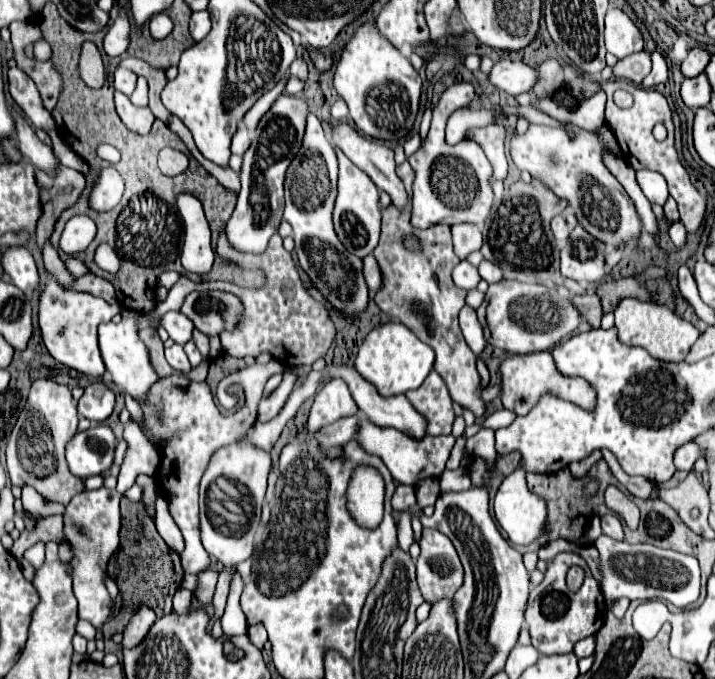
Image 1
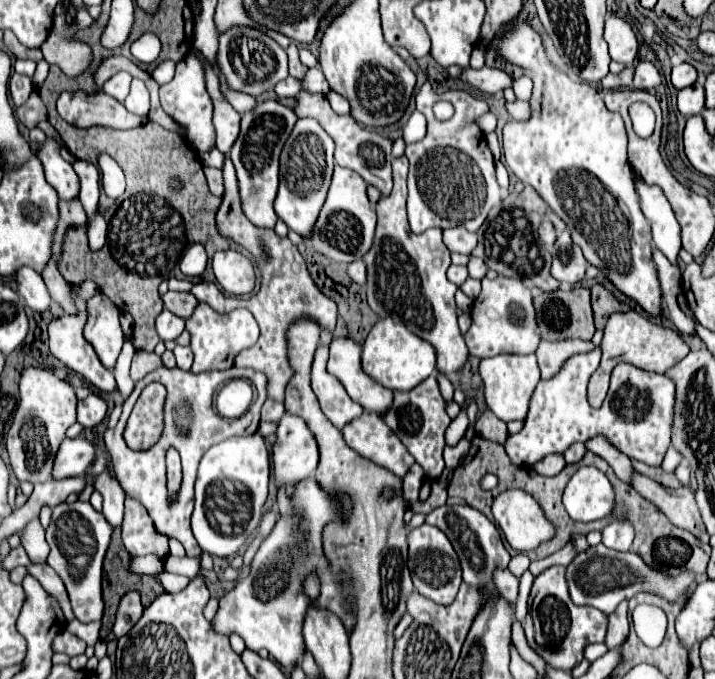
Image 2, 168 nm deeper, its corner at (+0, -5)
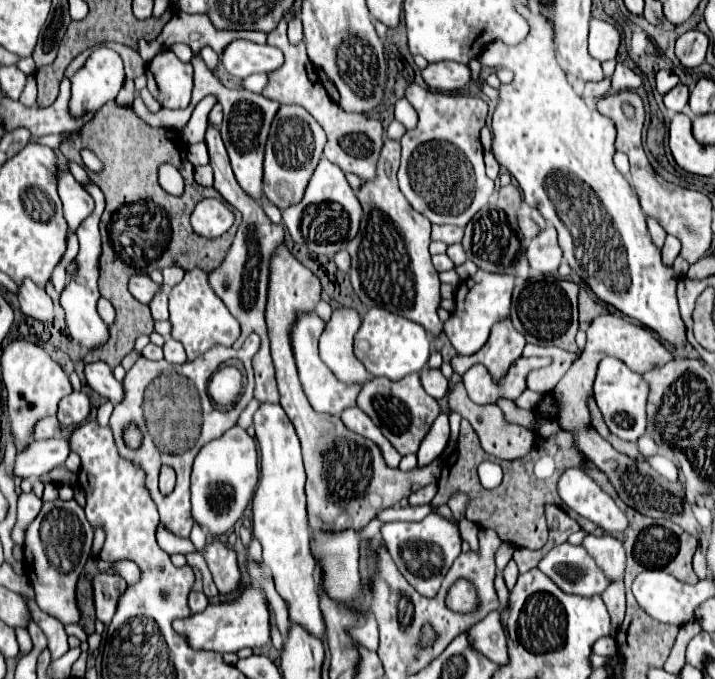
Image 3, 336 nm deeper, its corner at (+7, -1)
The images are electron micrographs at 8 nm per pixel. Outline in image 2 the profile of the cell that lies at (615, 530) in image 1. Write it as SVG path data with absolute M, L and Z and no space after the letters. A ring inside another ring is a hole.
M627 519L615 521L613 525L607 525L603 529L603 545L617 551L629 551L633 541L633 527Z

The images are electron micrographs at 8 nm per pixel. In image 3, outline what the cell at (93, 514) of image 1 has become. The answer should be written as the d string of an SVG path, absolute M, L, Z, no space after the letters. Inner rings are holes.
M48 501L42 505L38 517L26 527L24 535L24 567L34 587L38 607L56 617L60 623L78 623L80 611L76 607L76 581L90 559L94 529L86 521L82 507L72 501Z

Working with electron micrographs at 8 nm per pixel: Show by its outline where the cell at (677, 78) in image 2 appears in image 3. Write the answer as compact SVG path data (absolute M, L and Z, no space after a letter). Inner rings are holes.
M658 71L656 73L656 91L660 95L666 95L670 89L674 89L678 85L678 77L672 71Z

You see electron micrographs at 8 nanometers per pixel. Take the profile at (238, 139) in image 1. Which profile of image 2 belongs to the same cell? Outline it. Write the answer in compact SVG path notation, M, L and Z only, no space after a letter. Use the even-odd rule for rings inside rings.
M207 67L207 87L215 103L213 123L217 131L217 149L223 153L229 153L241 129L241 115L223 99L221 89L219 89L219 79L209 67Z

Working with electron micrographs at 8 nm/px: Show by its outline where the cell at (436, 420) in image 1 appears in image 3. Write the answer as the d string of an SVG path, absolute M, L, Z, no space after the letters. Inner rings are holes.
M410 373L400 381L388 381L384 377L374 377L366 385L362 385L356 405L376 423L376 427L382 431L382 435L388 437L388 441L396 447L400 455L418 451L420 441L426 437L432 421L440 413L436 399L432 399L424 391L418 373Z

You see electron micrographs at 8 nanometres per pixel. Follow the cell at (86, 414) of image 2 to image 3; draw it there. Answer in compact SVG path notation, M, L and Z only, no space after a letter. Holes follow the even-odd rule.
M70 393L68 397L64 397L60 401L58 407L58 421L60 425L68 427L68 425L80 425L82 421L86 421L90 413L90 401L86 393Z

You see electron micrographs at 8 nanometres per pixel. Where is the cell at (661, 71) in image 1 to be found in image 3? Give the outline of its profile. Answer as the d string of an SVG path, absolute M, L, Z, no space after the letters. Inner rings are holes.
M622 63L616 65L616 71L610 81L612 81L612 91L634 91L642 85L642 79Z

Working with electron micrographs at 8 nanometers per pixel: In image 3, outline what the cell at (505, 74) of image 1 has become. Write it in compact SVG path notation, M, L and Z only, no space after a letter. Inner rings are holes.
M452 61L430 63L428 67L422 69L422 79L432 89L456 91L470 81L470 69L462 63L452 63Z

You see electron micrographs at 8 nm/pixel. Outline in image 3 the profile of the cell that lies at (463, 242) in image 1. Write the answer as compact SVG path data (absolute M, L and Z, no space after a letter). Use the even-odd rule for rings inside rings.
M432 225L432 239L434 241L444 241L446 245L450 243L460 243L464 235L464 229L456 225Z

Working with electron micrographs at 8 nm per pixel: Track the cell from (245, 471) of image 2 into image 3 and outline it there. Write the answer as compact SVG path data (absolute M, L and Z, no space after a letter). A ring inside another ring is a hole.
M238 427L228 429L222 437L206 443L192 469L192 515L194 521L206 527L212 537L230 533L248 507L259 479L257 443Z

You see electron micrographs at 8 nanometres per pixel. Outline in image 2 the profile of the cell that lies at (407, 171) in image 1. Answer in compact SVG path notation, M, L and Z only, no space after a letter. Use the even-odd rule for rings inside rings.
M405 157L393 161L393 193L377 203L377 231L373 249L365 255L367 263L367 303L383 319L393 317L407 325L417 337L429 341L437 353L437 371L455 379L467 363L467 345L457 325L457 287L447 281L445 271L451 265L449 249L443 243L441 229L429 229L421 235L411 233L405 213L407 199L407 169Z

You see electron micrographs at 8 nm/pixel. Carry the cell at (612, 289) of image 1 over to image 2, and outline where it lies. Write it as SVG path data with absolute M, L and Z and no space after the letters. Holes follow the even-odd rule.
M593 285L591 290L591 306L596 329L604 329L610 315L615 312L627 312L631 309L627 303L620 302L611 291L603 285Z

